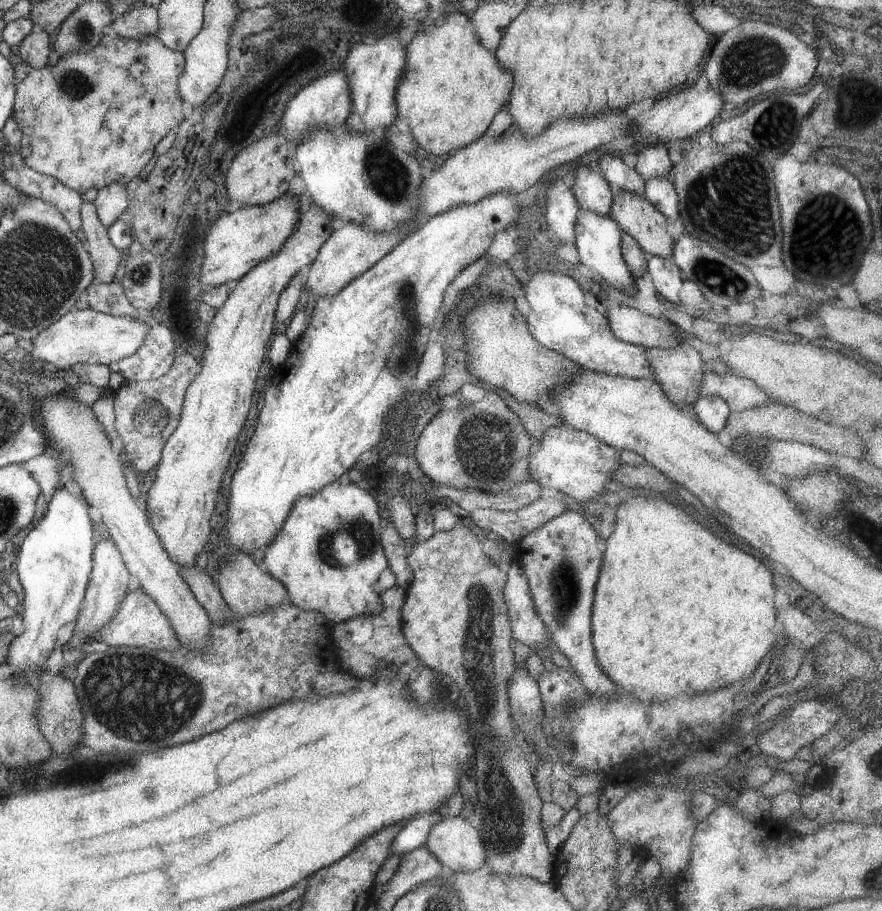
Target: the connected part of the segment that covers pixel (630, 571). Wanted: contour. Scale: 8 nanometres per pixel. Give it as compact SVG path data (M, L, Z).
M624 493L622 501L617 504L614 530L609 538L602 542L602 547L602 561L591 607L591 644L599 668L611 678L611 682L623 686L627 692L631 692L639 700L659 702L665 698L673 698L677 692L703 692L703 690L711 690L711 688L721 688L721 686L731 684L733 680L741 678L745 672L751 672L757 666L757 662L761 660L761 656L765 656L769 652L769 648L773 644L774 634L771 632L771 628L775 626L779 598L771 573L757 558L733 548L731 544L719 540L709 530L699 526L693 518L689 518L689 514L685 514L681 508L677 508L677 504L673 505L673 501L665 502L655 494L644 498Z

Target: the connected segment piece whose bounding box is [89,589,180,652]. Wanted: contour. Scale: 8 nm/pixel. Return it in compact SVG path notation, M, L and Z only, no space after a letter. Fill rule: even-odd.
M143 589L126 591L123 600L119 601L119 608L115 610L113 618L107 621L107 626L95 630L89 638L91 641L103 642L108 647L143 646L149 650L167 650L167 652L173 652L180 645L177 636L171 630L169 620L165 618L163 611L157 608L157 604L143 592Z

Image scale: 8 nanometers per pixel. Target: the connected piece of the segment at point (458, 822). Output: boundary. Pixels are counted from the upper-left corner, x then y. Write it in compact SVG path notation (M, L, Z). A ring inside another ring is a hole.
M459 816L445 817L433 824L424 846L442 867L455 873L475 871L485 862L478 826Z

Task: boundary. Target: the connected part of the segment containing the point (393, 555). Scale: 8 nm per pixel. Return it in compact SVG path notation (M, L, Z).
M389 516L385 528L380 532L380 543L387 558L389 570L395 575L394 586L406 589L412 579L412 570L406 561L408 544L399 536Z

